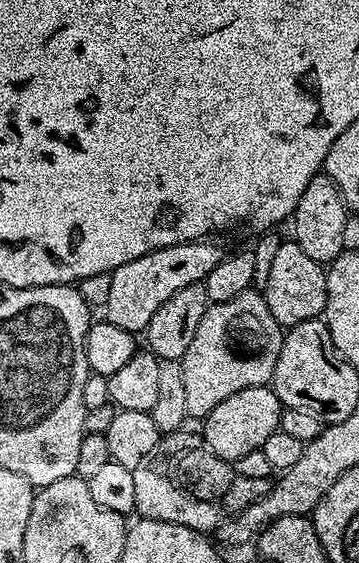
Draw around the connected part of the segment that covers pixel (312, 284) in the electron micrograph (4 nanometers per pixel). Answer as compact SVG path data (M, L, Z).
M283 239L277 247L277 255L273 255L269 279L261 286L261 292L279 325L290 327L314 321L324 316L327 307L327 270L320 262L309 259L296 241Z

